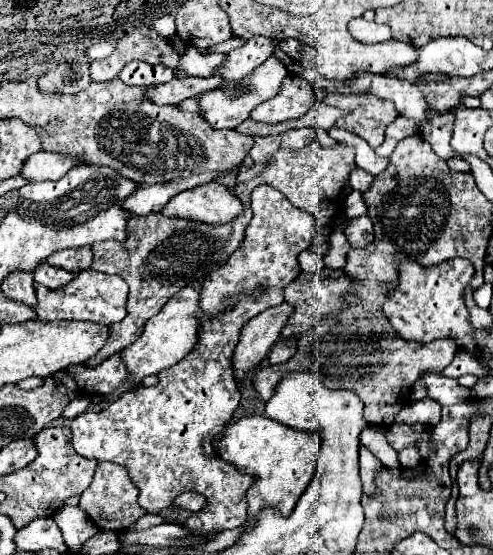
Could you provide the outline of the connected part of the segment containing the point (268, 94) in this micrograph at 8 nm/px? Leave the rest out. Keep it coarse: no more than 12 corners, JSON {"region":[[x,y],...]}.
{"region":[[276,56],[198,96],[204,120],[236,128],[276,96],[288,70]]}

